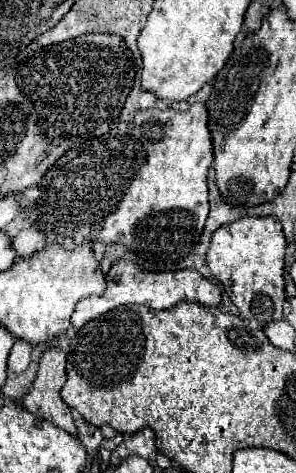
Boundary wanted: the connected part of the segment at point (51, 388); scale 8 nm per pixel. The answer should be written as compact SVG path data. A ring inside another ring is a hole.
M49 348L43 352L37 378L31 390L21 398L23 406L39 420L49 420L51 424L63 428L73 438L77 438L77 428L69 406L61 400L61 388L67 380L67 356L61 348Z

